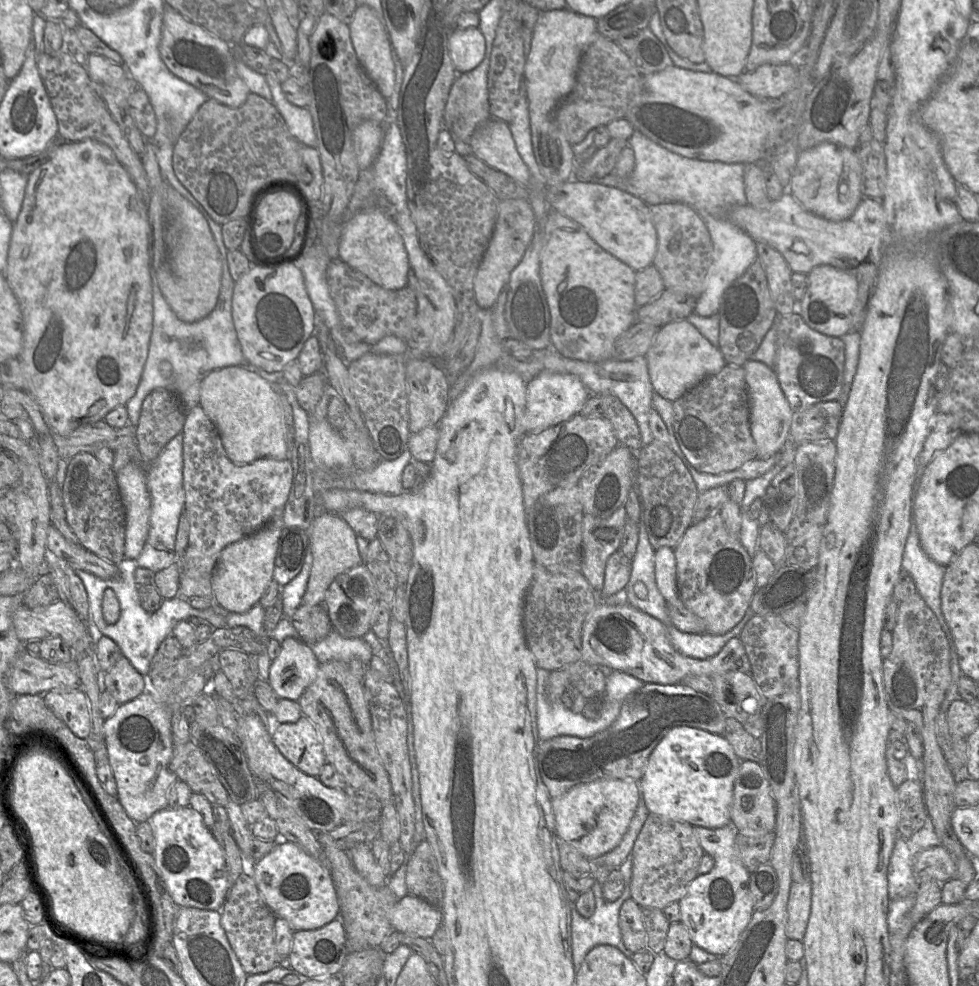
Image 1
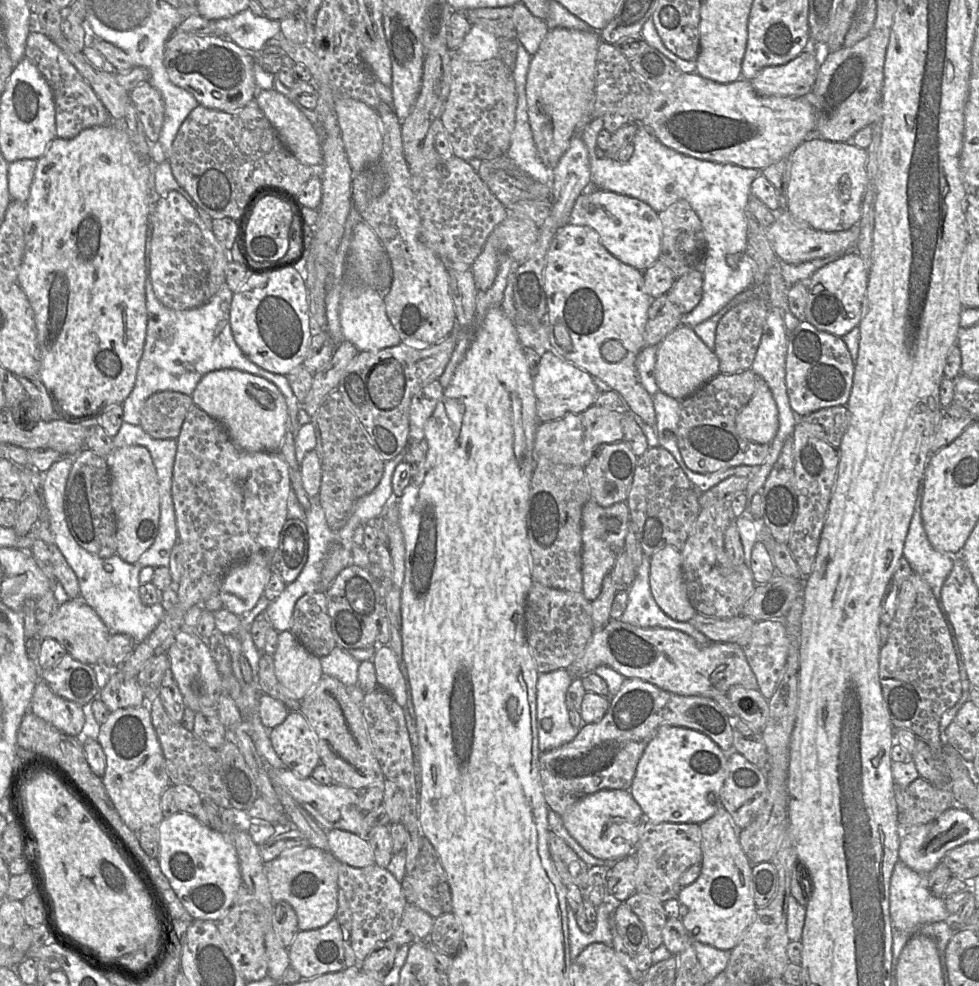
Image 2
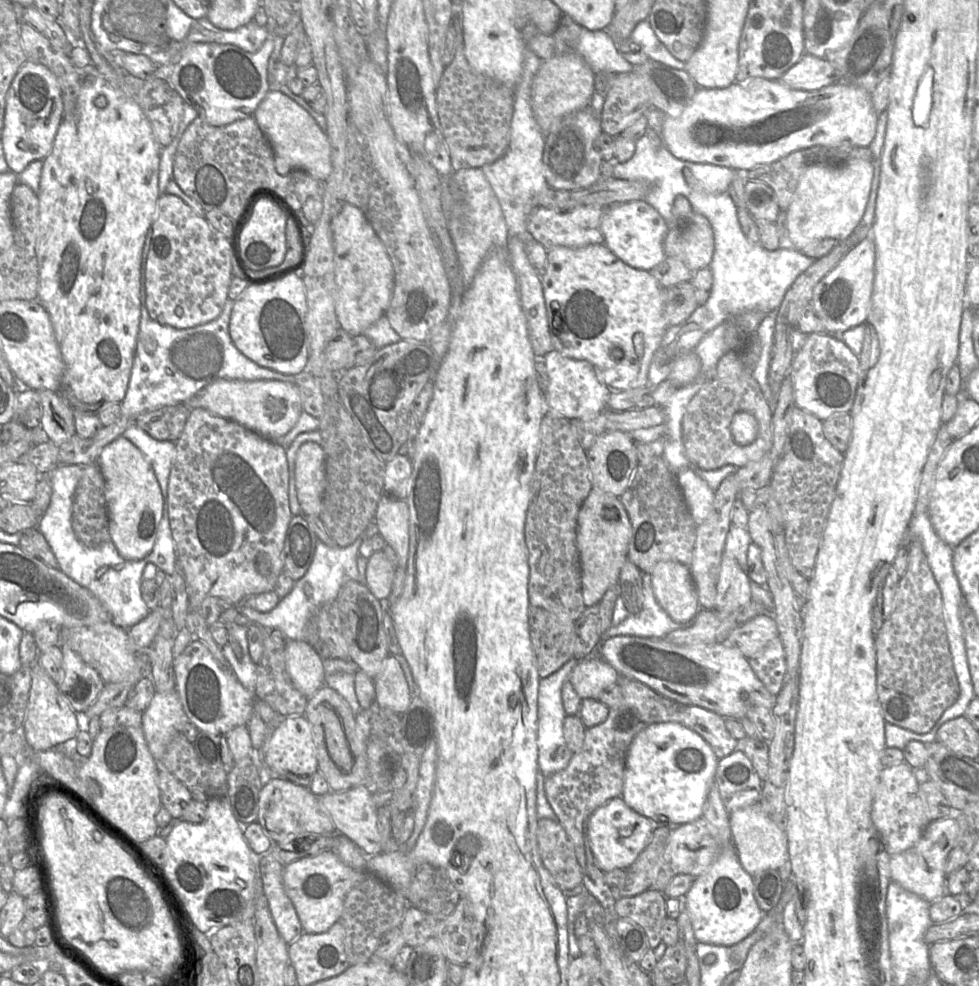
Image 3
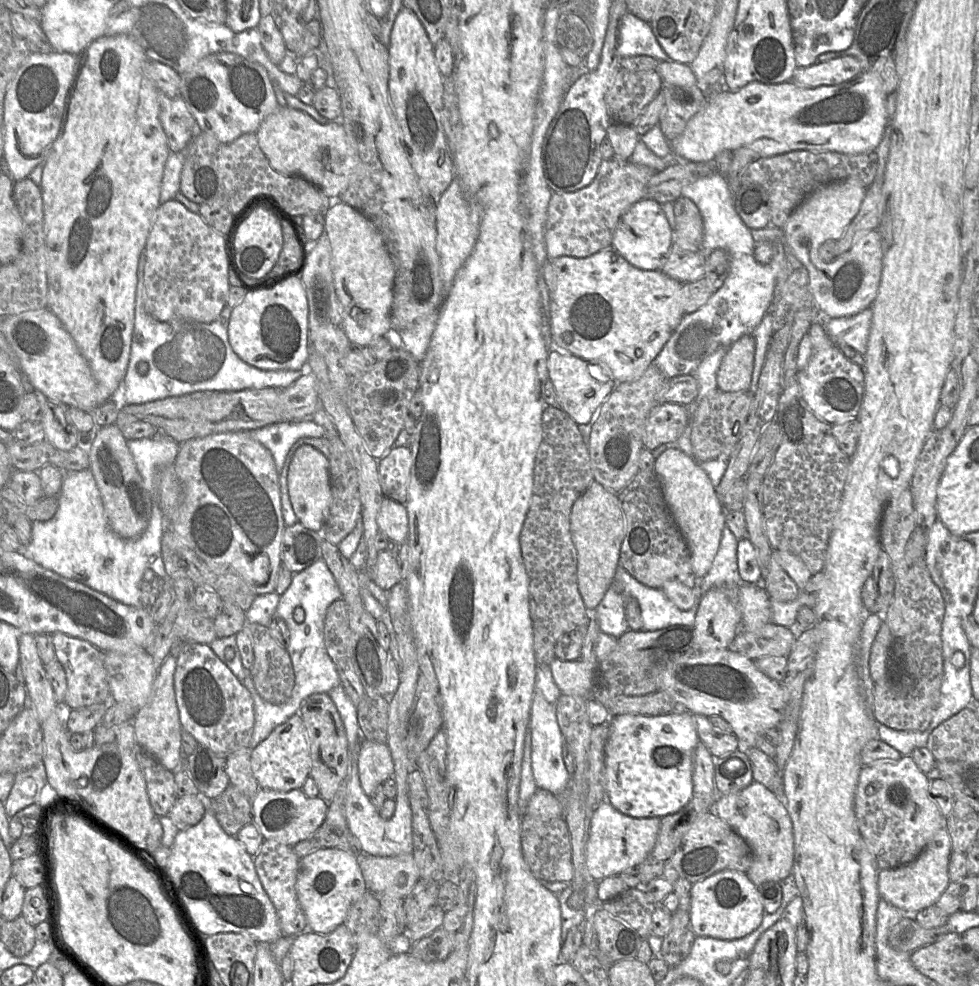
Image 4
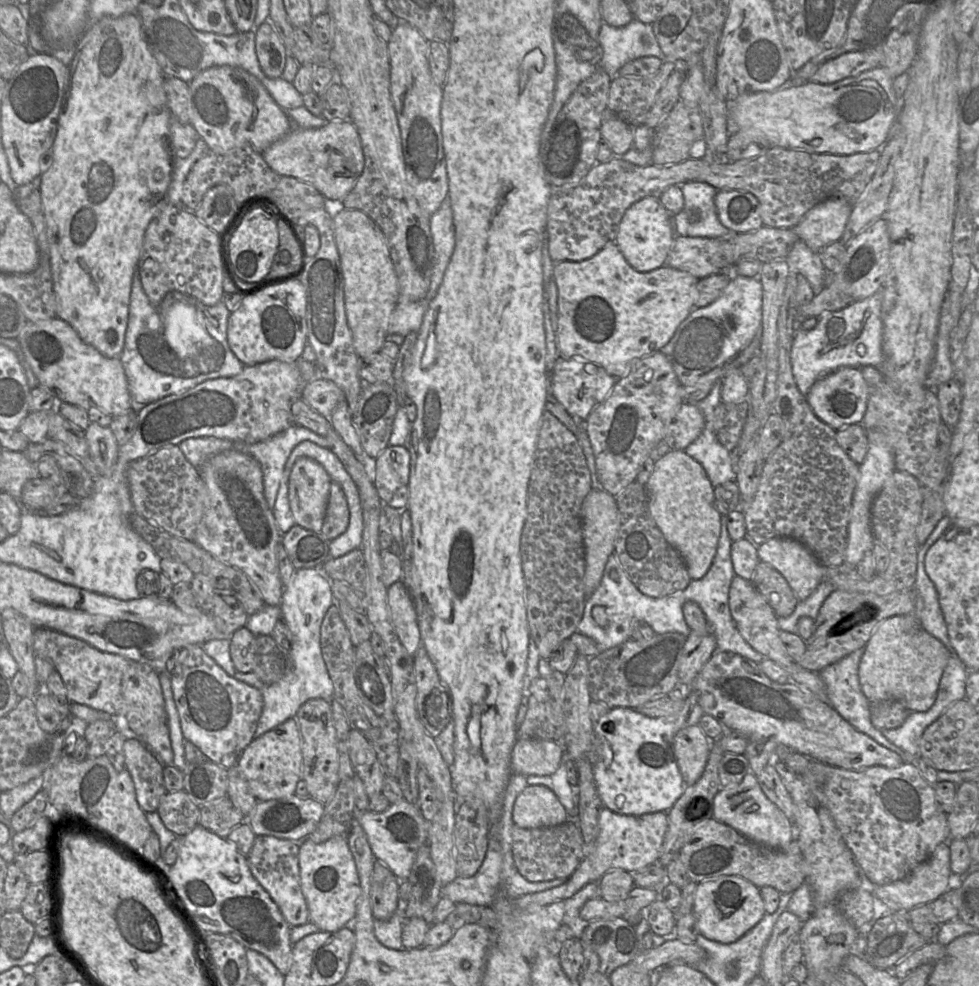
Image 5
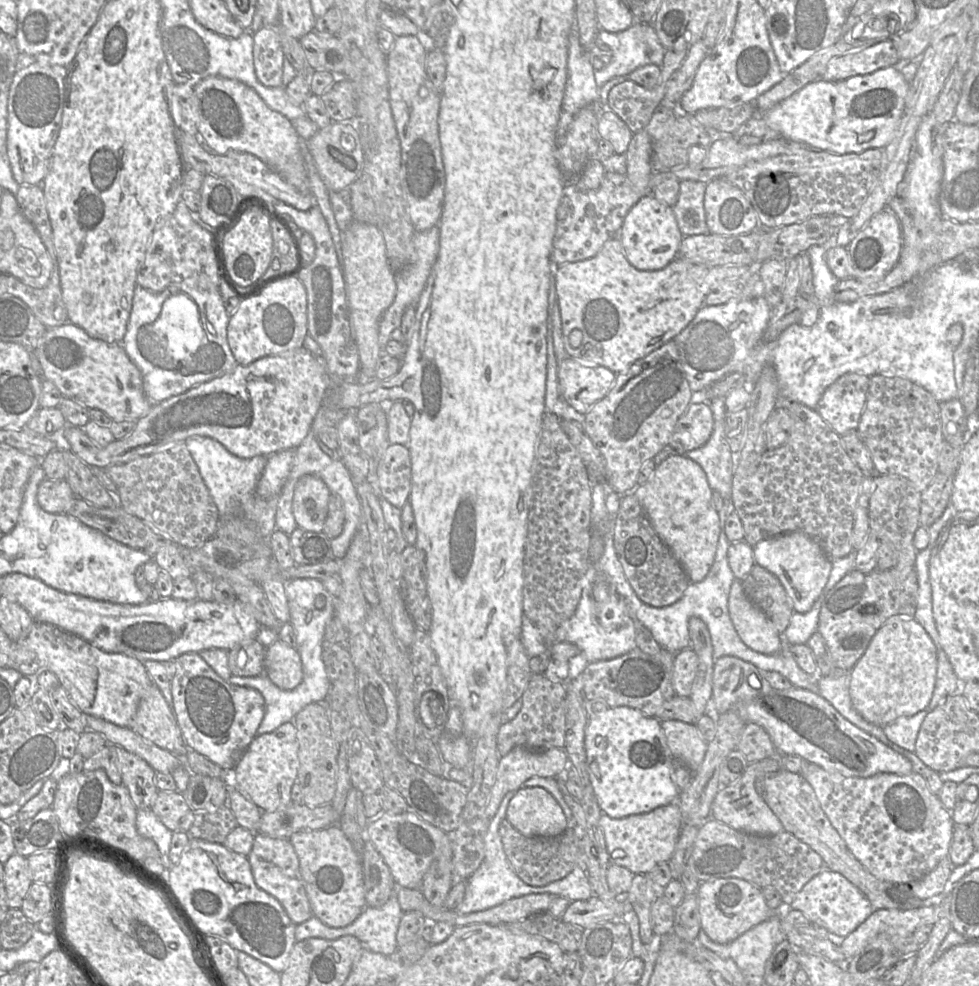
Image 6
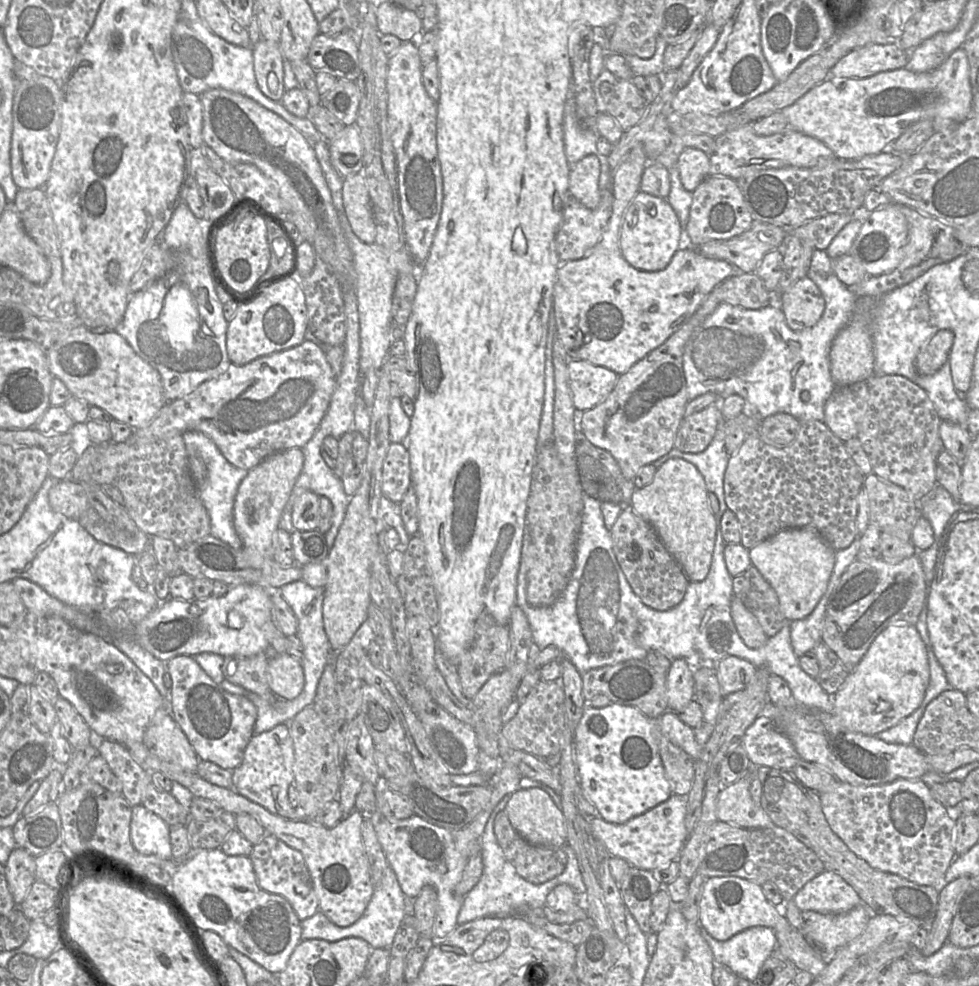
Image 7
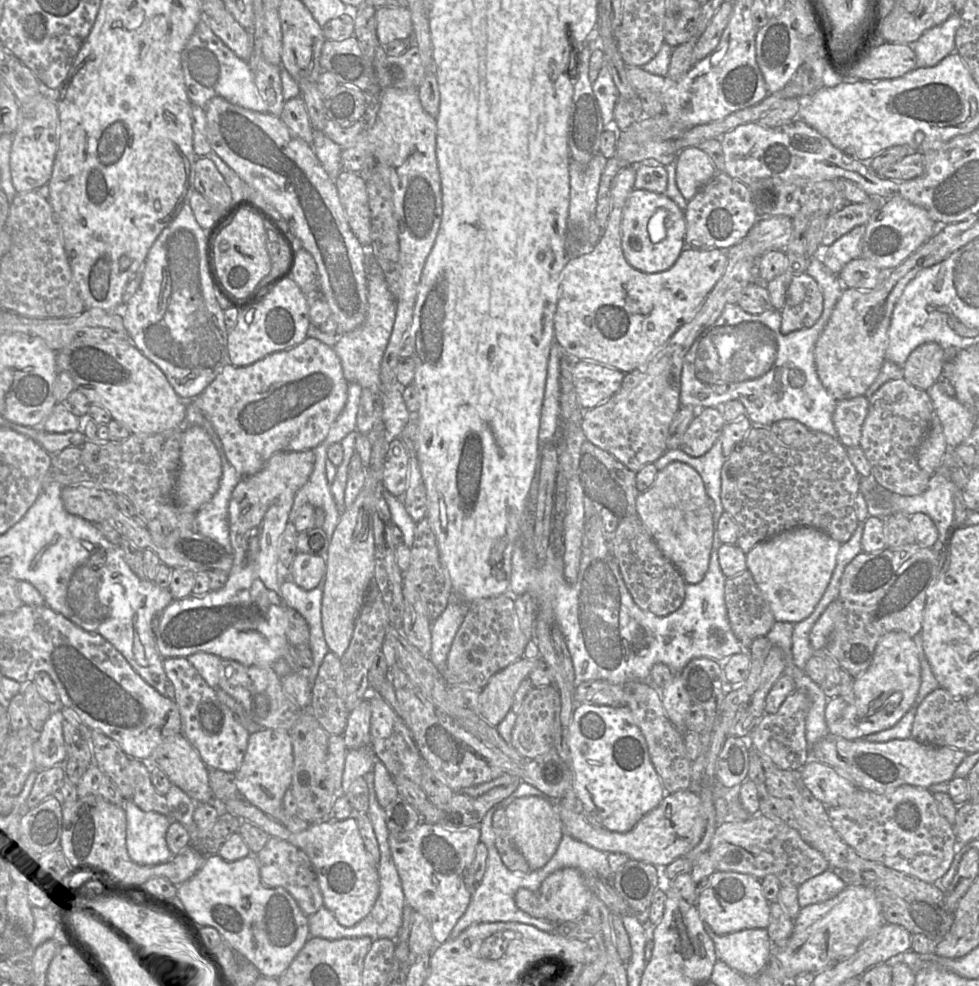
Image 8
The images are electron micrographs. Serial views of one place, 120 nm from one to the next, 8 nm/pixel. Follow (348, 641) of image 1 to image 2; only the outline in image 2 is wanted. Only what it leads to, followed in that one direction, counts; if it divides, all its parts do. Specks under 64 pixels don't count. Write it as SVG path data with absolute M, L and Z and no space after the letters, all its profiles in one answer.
M336 646L327 656L319 657L324 675L333 677L343 685L358 684L358 668L360 662L340 646Z

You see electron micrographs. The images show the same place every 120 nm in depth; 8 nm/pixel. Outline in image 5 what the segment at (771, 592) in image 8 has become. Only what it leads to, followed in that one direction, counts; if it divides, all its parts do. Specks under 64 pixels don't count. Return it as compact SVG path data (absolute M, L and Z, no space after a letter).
M772 538L757 547L757 554L783 575L798 601L808 598L824 579L826 566L795 539Z

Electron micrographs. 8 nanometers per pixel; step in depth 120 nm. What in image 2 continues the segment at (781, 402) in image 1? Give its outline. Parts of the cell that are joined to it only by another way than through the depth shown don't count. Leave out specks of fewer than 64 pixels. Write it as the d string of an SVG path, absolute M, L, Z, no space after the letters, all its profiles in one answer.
M756 375L755 391L735 418L738 434L758 444L772 442L779 425L778 410L766 382Z

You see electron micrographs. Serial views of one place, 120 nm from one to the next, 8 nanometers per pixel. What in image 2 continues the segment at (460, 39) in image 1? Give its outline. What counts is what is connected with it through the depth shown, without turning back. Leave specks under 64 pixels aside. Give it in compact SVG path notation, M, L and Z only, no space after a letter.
M472 25L456 51L473 62L487 61L499 55L500 41L480 26Z

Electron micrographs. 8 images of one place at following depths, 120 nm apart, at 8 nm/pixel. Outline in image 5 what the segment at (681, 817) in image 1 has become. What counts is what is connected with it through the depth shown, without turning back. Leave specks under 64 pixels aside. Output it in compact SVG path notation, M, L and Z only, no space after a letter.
M692 690L686 691L681 710L673 716L650 718L635 709L616 707L593 722L590 763L598 796L603 807L616 814L640 816L654 812L668 812L683 793L685 784L673 755L675 734L688 726L698 725L704 714L698 696Z

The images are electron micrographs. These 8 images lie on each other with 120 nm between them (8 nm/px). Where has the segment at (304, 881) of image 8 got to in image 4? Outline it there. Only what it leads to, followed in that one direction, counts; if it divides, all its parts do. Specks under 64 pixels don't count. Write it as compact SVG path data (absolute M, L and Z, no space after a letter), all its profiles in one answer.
M265 839L253 860L259 880L276 909L282 936L296 937L307 928L307 920L296 892L300 858L292 847Z

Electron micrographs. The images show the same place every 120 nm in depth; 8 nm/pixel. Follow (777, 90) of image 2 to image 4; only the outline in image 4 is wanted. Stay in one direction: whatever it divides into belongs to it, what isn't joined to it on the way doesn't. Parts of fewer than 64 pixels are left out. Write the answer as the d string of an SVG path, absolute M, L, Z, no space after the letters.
M844 56L826 62L816 62L808 67L796 67L792 80L799 86L815 88L837 85L862 73L860 62L853 56Z

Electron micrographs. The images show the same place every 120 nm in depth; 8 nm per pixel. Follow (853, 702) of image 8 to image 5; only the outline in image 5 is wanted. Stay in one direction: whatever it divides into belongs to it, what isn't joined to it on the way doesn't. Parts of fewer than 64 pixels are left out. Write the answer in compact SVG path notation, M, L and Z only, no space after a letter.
M913 614L881 621L864 647L859 665L860 686L869 702L895 700L910 711L927 711L934 704L949 660L945 645L924 629Z

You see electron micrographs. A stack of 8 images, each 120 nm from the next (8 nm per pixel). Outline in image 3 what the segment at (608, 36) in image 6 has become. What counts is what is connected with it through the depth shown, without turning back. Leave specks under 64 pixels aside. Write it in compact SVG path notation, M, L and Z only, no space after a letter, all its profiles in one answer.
M647 19L635 26L630 39L637 43L650 59L676 69L685 70L685 62L672 56L663 43L660 42Z

